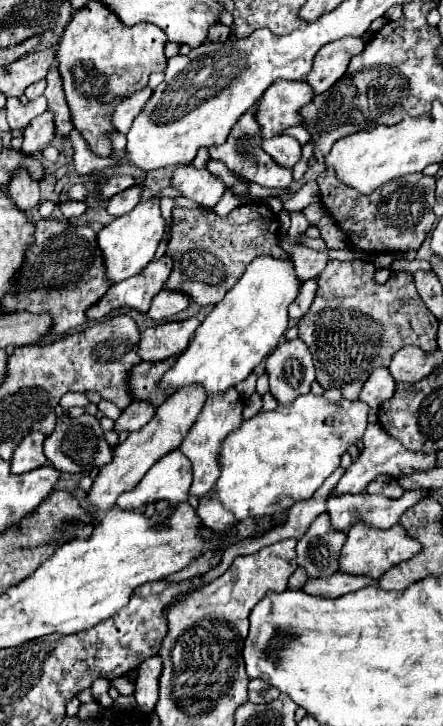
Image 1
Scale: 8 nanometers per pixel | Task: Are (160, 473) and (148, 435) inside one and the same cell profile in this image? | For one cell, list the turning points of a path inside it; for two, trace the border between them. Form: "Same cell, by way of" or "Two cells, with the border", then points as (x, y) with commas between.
Two cells, with the border (115, 506), (118, 497), (126, 491), (135, 489), (136, 485), (142, 480), (142, 477), (164, 455), (179, 449)

